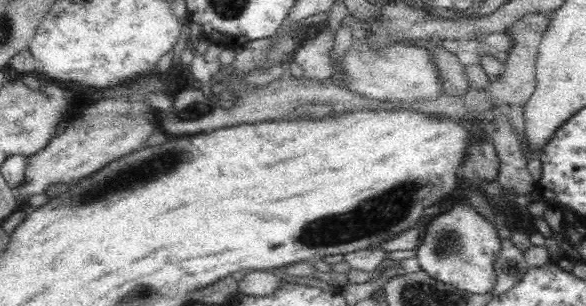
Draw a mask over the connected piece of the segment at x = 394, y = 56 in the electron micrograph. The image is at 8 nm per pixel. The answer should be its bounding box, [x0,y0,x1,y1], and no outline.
[343,42,443,100]

